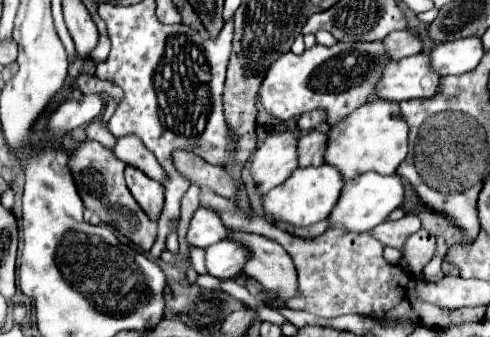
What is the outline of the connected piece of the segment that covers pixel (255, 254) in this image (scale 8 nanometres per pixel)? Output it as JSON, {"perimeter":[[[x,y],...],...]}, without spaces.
{"perimeter":[[[229,230],[227,240],[247,248],[247,262],[241,268],[245,276],[261,282],[263,288],[269,294],[275,294],[279,300],[297,294],[297,270],[293,260],[275,240],[239,230]]]}

